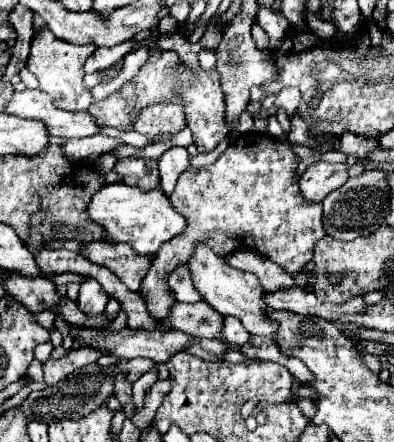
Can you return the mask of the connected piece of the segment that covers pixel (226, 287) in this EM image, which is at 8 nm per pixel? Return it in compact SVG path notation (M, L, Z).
M198 244L196 246L196 252L194 256L190 258L188 262L190 266L190 272L192 272L192 280L194 280L194 286L200 290L202 298L214 308L218 310L222 316L236 316L240 318L240 322L244 324L244 328L250 332L250 334L256 334L256 336L266 336L270 340L276 340L274 334L276 334L276 322L268 318L266 314L266 304L264 304L264 288L262 284L258 282L258 278L250 272L242 272L242 270L236 270L232 266L228 266L218 254L214 254L206 244Z

